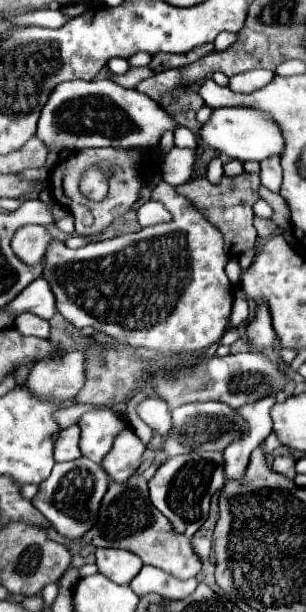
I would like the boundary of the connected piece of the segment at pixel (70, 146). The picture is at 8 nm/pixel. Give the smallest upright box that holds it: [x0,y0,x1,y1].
[23,79,177,179]

